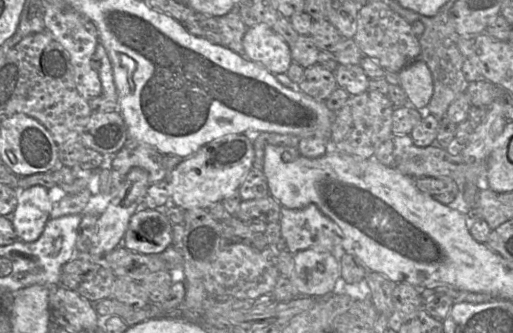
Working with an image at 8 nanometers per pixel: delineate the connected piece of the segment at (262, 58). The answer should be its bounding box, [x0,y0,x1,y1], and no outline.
[243,23,293,75]

